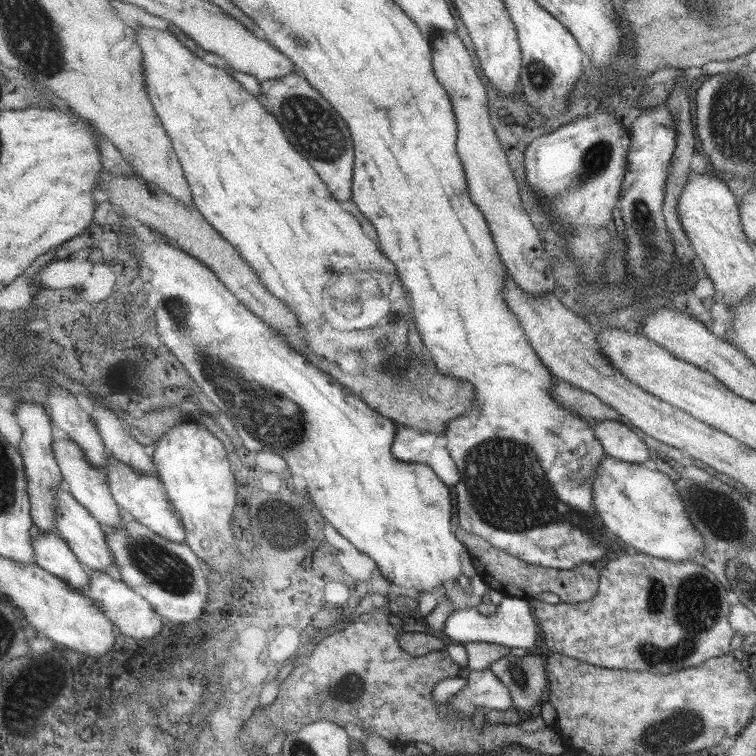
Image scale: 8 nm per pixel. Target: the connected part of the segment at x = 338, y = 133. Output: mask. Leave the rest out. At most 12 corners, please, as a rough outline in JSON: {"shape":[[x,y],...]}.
{"shape":[[302,72],[260,96],[342,202],[354,200],[351,126]]}

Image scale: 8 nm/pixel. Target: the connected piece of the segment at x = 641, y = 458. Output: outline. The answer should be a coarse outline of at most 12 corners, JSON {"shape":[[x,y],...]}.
{"shape":[[620,420],[596,421],[605,454],[634,464],[649,446]]}

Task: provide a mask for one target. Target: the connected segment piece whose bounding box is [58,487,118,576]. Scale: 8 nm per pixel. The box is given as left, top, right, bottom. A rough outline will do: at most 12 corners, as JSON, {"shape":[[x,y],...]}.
{"shape":[[61,489],[58,533],[89,569],[118,576],[107,529]]}

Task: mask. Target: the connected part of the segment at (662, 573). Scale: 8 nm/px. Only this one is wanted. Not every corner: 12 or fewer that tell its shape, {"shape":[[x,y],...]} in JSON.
{"shape":[[617,551],[590,600],[528,600],[550,653],[670,674],[728,655],[729,588]]}

